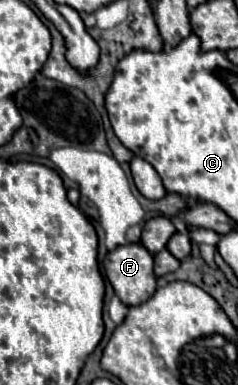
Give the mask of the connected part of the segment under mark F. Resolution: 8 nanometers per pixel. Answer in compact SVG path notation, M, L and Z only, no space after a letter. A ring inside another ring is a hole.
M123 244L103 260L105 276L125 306L137 306L155 292L153 256L143 244Z

